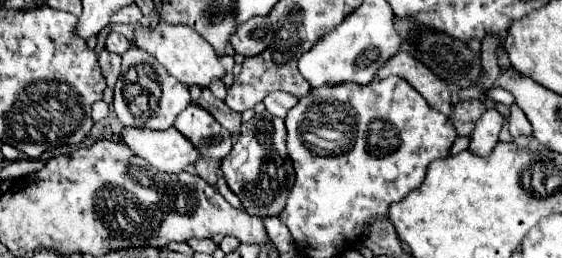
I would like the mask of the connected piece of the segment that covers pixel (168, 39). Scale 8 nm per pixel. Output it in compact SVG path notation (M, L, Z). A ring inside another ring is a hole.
M159 21L155 29L139 27L135 31L135 45L151 53L167 69L169 75L173 75L187 87L199 85L201 89L207 89L213 79L223 79L235 65L231 55L217 55L207 41L203 41L191 27L185 25L169 25Z

